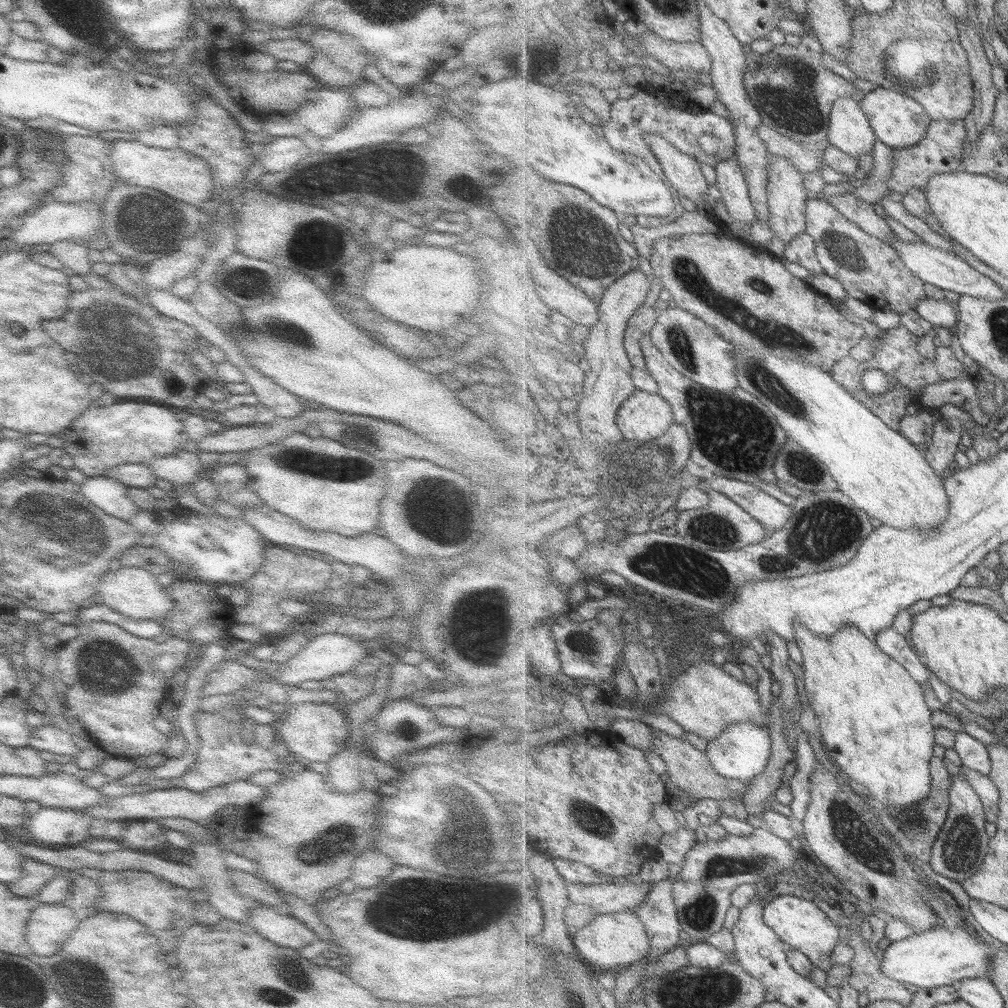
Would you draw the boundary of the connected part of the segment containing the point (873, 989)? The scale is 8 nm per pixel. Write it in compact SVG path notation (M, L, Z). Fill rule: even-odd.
M846 907L840 930L843 940L854 948L855 953L849 965L852 972L846 983L856 988L860 994L868 994L872 1002L894 1000L905 1007L911 1004L914 994L905 988L905 983L882 973L880 952L871 949L869 941L860 933L851 933L849 917L849 908Z

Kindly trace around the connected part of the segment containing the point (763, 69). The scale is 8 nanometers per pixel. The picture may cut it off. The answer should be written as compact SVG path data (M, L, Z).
M807 34L800 37L800 43L797 45L774 46L764 54L750 51L746 56L744 70L748 94L759 110L763 123L783 136L811 146L822 140L828 141L831 112L835 102L841 98L849 98L859 91L849 79L839 76L824 65L822 51L821 41L815 35Z

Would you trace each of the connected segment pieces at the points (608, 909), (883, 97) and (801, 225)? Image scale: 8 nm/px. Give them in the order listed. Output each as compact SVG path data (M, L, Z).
M633 879L619 883L575 884L567 883L568 898L577 904L589 904L598 914L621 912L625 909L634 910L641 904L651 888L651 882L641 884Z
M878 87L865 94L861 105L876 133L877 140L883 142L891 149L915 147L921 143L929 125L932 124L932 117L924 110L919 101L903 93L897 93L882 87Z
M769 156L768 205L770 208L769 225L773 235L785 246L789 245L798 235L805 233L805 208L807 208L808 189L805 186L803 173L787 159Z

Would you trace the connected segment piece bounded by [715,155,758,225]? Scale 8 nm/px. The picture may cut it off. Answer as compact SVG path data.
M737 156L719 163L715 168L717 174L717 188L721 194L728 213L738 222L755 224L758 216L752 203L748 182L737 161Z

